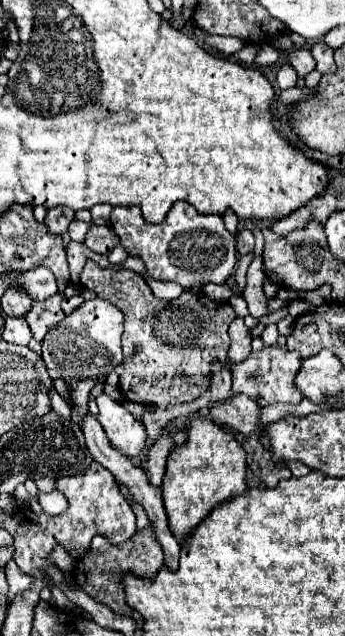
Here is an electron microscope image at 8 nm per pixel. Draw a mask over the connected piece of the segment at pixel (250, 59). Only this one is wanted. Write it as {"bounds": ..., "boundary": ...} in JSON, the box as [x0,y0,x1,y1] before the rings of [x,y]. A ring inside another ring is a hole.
{"bounds":[233,45,258,65],"boundary":[[[245,45],[239,52],[235,53],[233,57],[237,61],[241,61],[242,63],[251,65],[254,62],[254,59],[256,58],[258,54],[258,48],[256,48],[254,45]]]}

